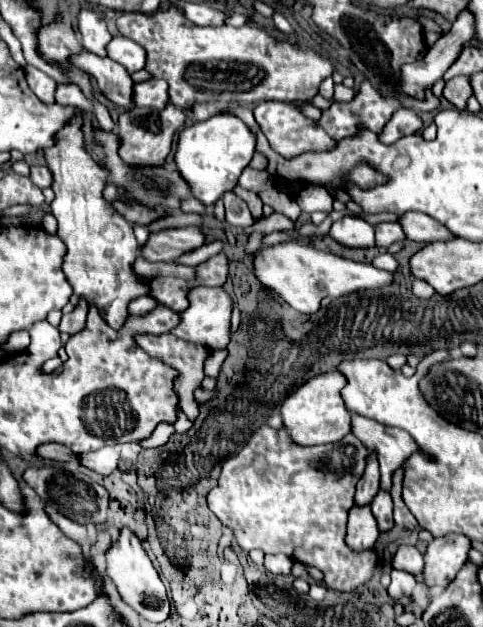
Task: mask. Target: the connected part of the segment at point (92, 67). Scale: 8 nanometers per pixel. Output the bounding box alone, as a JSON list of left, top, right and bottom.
[71,52,133,110]

